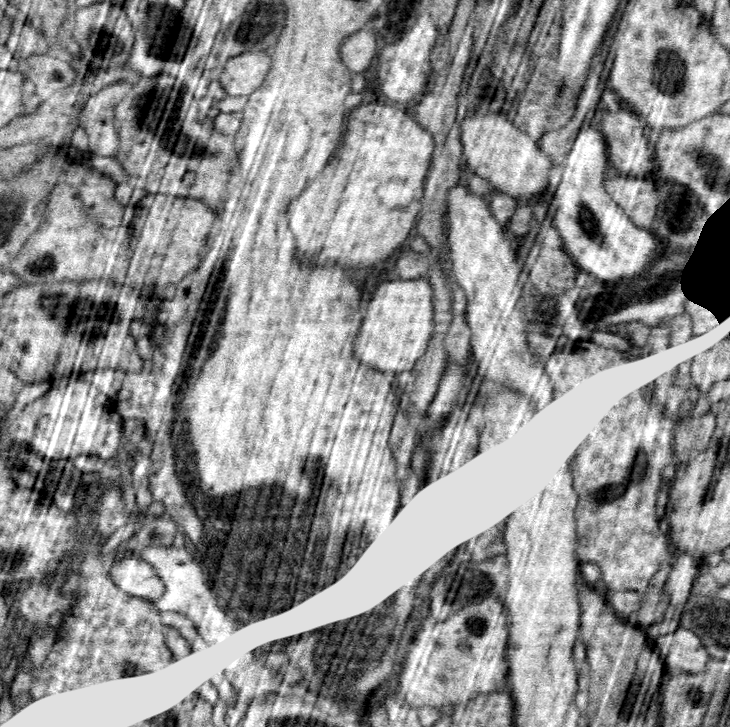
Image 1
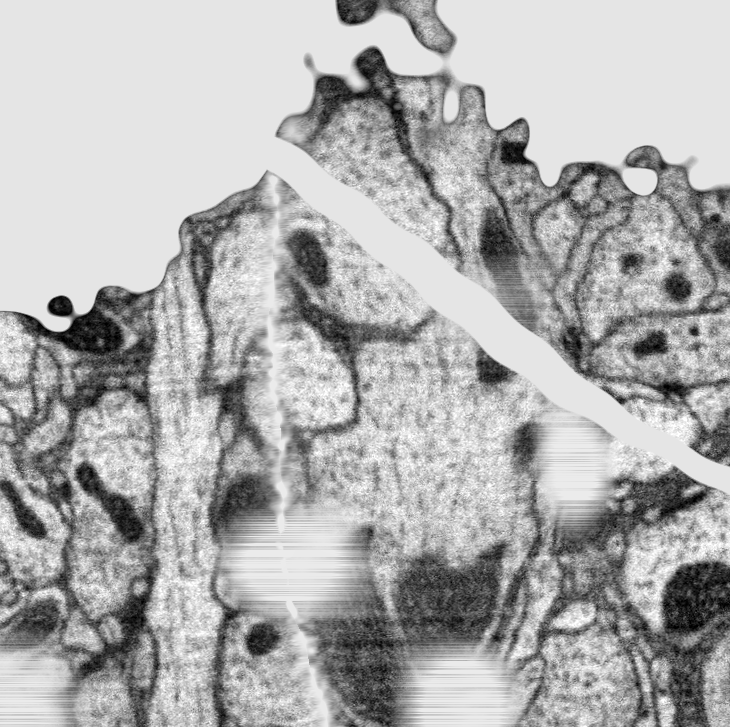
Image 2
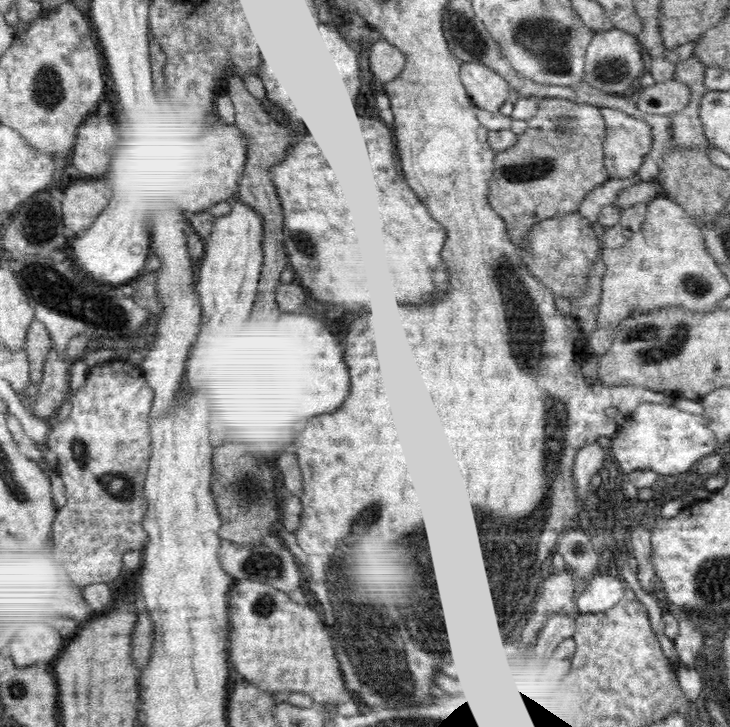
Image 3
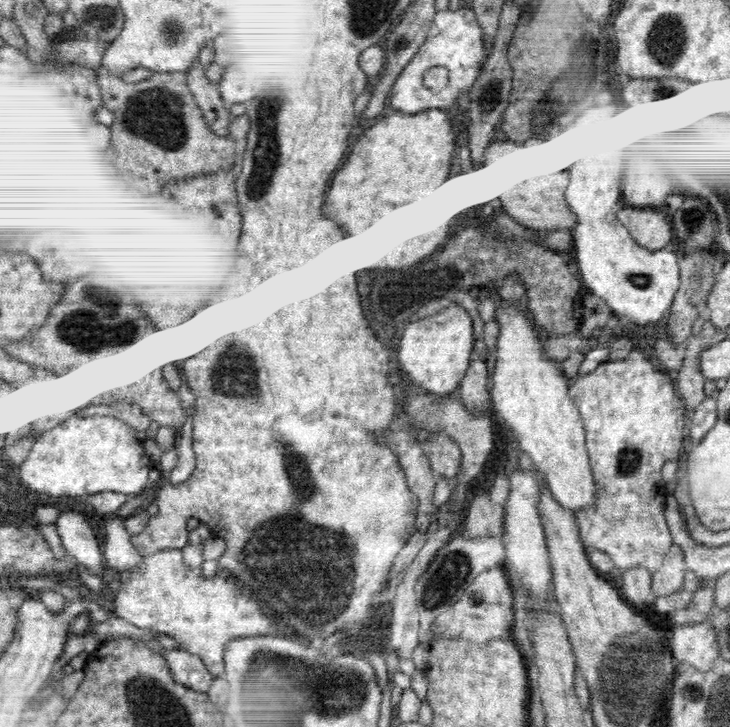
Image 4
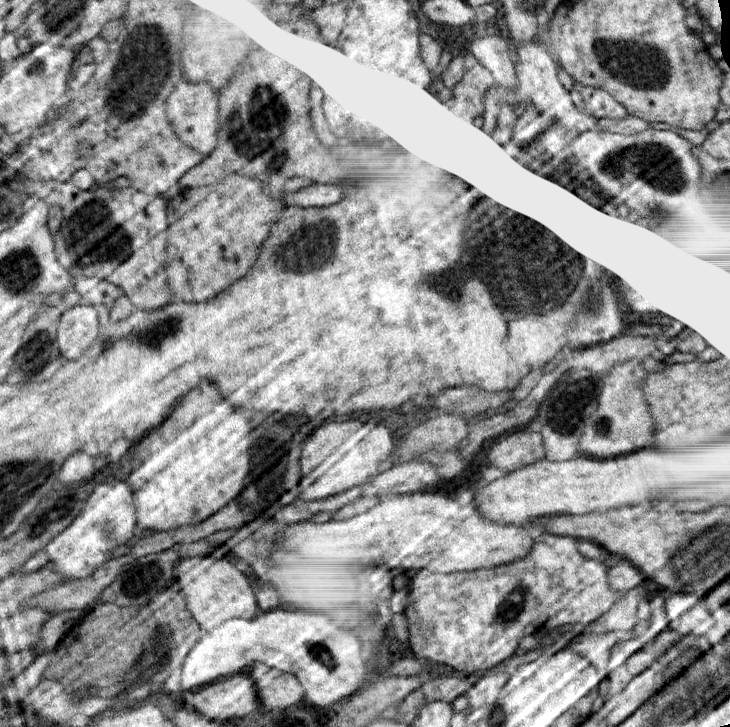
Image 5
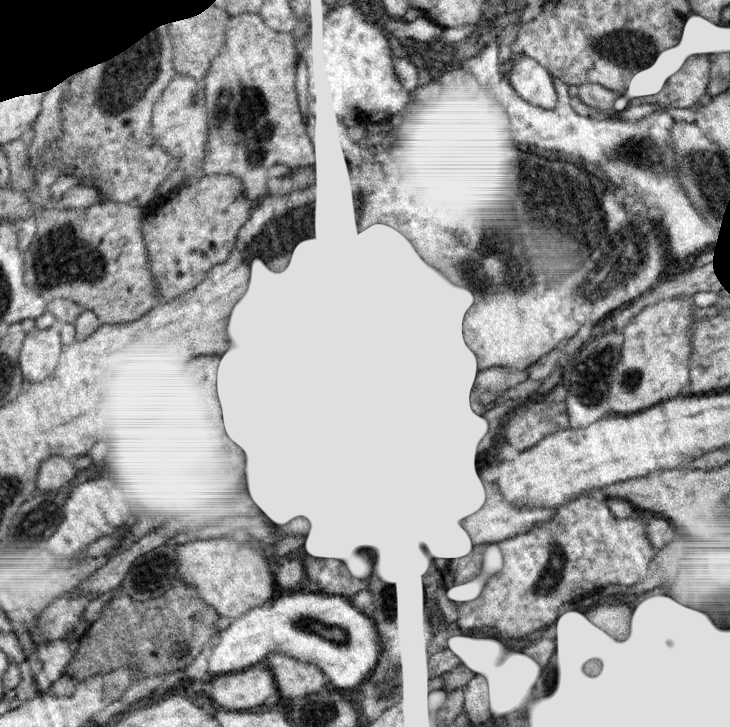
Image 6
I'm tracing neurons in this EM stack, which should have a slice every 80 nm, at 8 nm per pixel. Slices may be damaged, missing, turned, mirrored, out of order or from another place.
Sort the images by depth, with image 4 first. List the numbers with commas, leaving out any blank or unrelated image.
4, 5, 6, 1, 3, 2

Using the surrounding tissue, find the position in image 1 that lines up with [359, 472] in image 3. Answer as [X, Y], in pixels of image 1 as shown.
[332, 437]

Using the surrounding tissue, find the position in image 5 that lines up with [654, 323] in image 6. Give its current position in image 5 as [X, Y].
[627, 369]

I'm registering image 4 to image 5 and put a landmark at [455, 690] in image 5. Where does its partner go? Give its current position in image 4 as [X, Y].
[691, 390]

